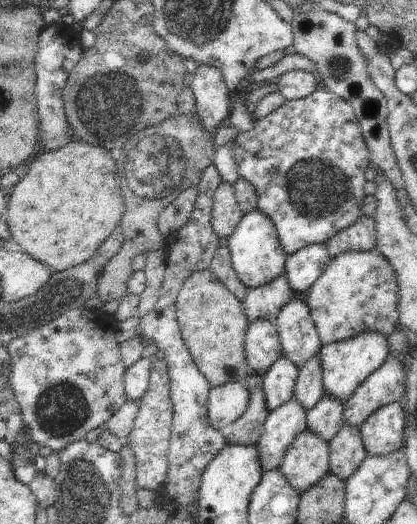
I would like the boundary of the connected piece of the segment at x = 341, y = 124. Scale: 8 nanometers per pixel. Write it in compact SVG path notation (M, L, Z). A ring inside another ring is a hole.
M323 86L317 87L306 97L292 101L285 100L284 105L281 105L276 111L269 113L262 119L254 121L252 129L239 131L238 135L233 139L233 153L237 161L238 177L242 177L254 186L257 195L257 209L262 213L266 213L272 219L282 250L288 256L294 255L296 251L300 251L302 247L306 247L306 245L311 245L312 243L327 244L336 233L340 233L342 229L347 229L350 225L354 225L354 221L358 221L360 217L363 217L361 211L362 201L367 197L364 193L364 184L367 182L365 173L372 166L371 154L361 133L359 117L354 115L353 107L347 100L334 95L334 93Z

